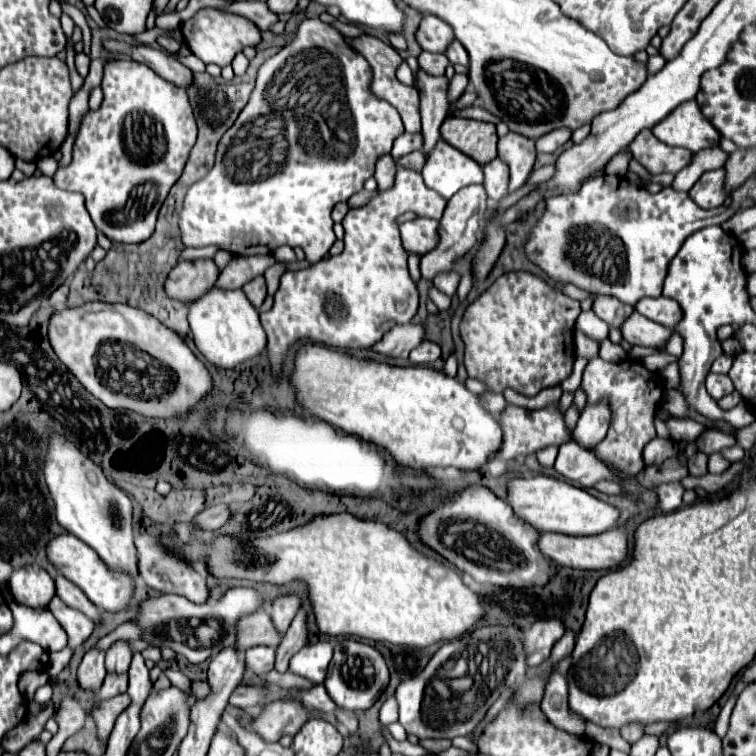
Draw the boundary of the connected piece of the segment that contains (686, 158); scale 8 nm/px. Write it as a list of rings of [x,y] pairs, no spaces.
[[[642,130],[634,142],[630,144],[632,156],[652,174],[662,172],[680,172],[684,166],[688,166],[692,152],[684,148],[672,148],[660,142],[650,130]]]

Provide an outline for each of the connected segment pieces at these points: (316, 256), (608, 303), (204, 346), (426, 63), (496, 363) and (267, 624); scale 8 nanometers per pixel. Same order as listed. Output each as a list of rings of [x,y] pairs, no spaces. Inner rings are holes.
[[[310,18],[304,20],[298,26],[296,36],[292,38],[292,42],[288,42],[276,56],[268,58],[262,68],[258,70],[258,78],[256,78],[256,88],[250,96],[250,102],[246,104],[246,108],[240,112],[238,120],[234,122],[234,126],[222,136],[220,144],[218,144],[218,152],[216,152],[216,160],[214,166],[210,168],[210,172],[196,180],[196,184],[192,184],[186,192],[182,210],[178,214],[178,224],[180,224],[180,232],[182,232],[182,242],[186,246],[218,246],[218,250],[226,250],[234,256],[258,256],[258,254],[274,254],[276,248],[288,244],[292,248],[300,246],[306,252],[306,260],[308,262],[320,262],[328,250],[332,248],[332,244],[336,242],[334,230],[332,230],[332,218],[330,212],[334,208],[336,202],[346,202],[352,194],[362,190],[362,184],[366,178],[370,178],[374,174],[374,162],[378,156],[382,154],[390,154],[392,150],[392,142],[394,138],[398,138],[404,132],[402,120],[398,116],[398,112],[384,100],[378,100],[370,94],[370,80],[372,80],[372,70],[370,64],[358,54],[354,52],[342,38],[342,34],[338,30],[334,30],[330,24],[324,24],[320,18]],[[286,112],[294,114],[294,120],[286,120]]]
[[[600,296],[594,302],[592,310],[600,320],[604,320],[612,328],[620,328],[620,324],[624,324],[624,320],[628,316],[632,316],[632,312],[634,312],[634,308],[630,304],[624,304],[612,296]]]
[[[210,290],[190,306],[188,320],[196,348],[218,368],[236,368],[266,350],[266,332],[260,324],[258,310],[252,308],[242,290]]]
[[[422,52],[418,56],[418,64],[424,72],[428,72],[430,76],[444,76],[444,68],[448,66],[448,58],[444,54],[430,54],[430,52]]]
[[[528,272],[500,276],[476,302],[472,302],[460,322],[466,344],[464,366],[470,378],[488,384],[490,392],[514,388],[524,396],[536,396],[544,388],[558,386],[574,362],[574,322],[580,302],[568,298],[558,288],[548,286]]]
[[[254,612],[246,618],[240,620],[240,628],[238,628],[238,650],[246,650],[246,648],[252,648],[252,646],[278,646],[280,640],[284,638],[282,632],[276,632],[276,626],[272,624],[272,618],[270,614],[266,612]]]

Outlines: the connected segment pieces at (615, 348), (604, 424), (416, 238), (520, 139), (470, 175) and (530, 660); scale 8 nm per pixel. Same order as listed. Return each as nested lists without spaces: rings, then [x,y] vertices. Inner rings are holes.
[[[608,338],[600,344],[598,356],[600,356],[602,360],[608,360],[608,362],[622,362],[622,360],[626,360],[624,348],[622,348],[620,344],[612,344]]]
[[[608,398],[598,400],[596,404],[588,402],[574,428],[576,442],[584,448],[594,448],[598,442],[602,442],[608,432],[610,416],[612,416],[612,410],[608,404]]]
[[[416,218],[412,222],[404,222],[400,226],[404,250],[416,256],[430,252],[438,242],[436,230],[438,230],[438,222],[430,218]]]
[[[508,132],[498,142],[498,156],[510,166],[510,184],[508,184],[510,190],[508,192],[522,188],[532,174],[532,166],[536,158],[534,140]]]
[[[440,140],[428,156],[422,168],[422,176],[424,184],[436,190],[444,200],[450,200],[458,190],[466,186],[484,184],[482,166],[444,140]]]
[[[556,618],[534,622],[534,628],[524,632],[522,636],[524,650],[526,650],[526,664],[538,666],[544,660],[548,660],[554,642],[562,638],[562,634],[564,634],[564,626]]]

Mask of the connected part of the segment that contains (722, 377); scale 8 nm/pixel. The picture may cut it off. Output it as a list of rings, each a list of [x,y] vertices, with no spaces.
[[[710,372],[706,376],[706,390],[708,390],[708,394],[714,400],[720,400],[722,396],[730,394],[734,390],[734,386],[732,386],[732,380],[726,374],[714,374],[714,372]]]

